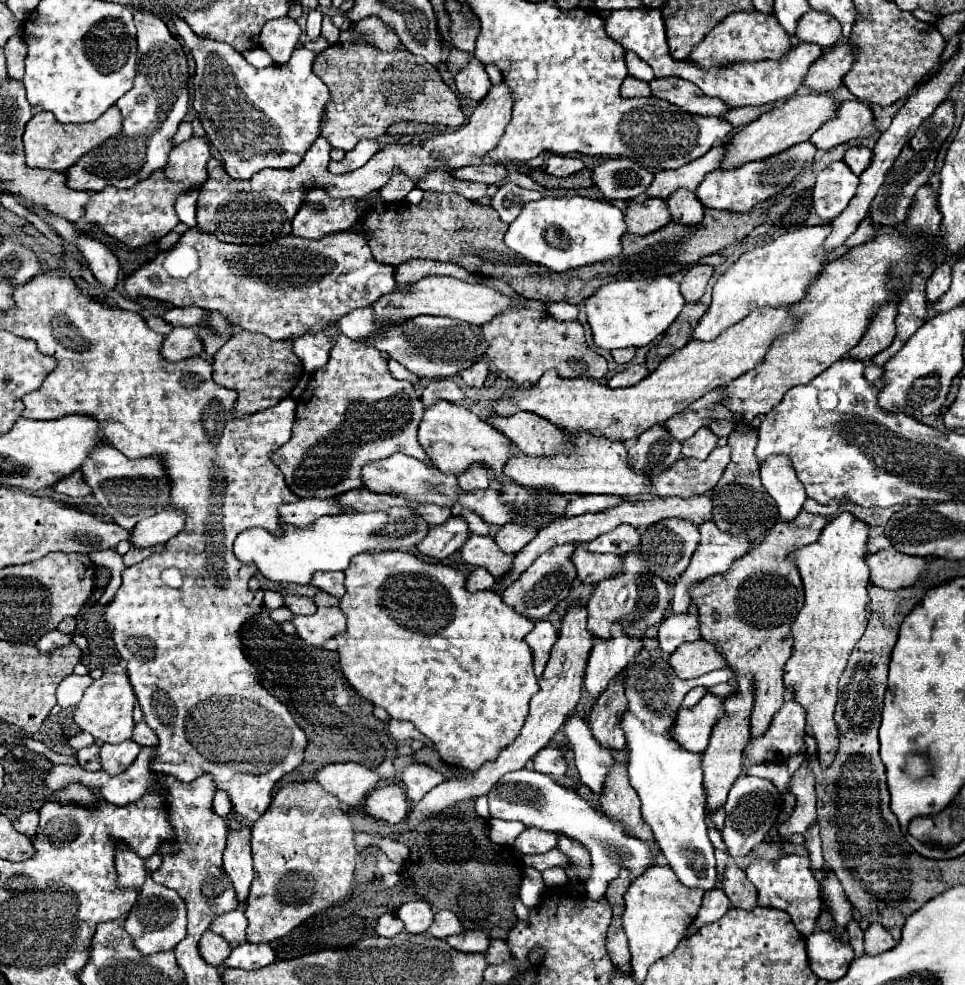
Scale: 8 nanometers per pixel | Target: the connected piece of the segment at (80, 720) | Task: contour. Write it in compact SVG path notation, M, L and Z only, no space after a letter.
M104 674L102 678L94 680L88 686L80 704L74 708L74 716L72 716L74 726L82 732L92 734L94 738L98 738L102 742L120 744L132 736L133 709L136 703L136 696L130 686L128 674Z

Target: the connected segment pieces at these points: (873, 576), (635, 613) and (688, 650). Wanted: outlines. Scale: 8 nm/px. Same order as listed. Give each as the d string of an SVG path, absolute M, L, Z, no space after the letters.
M892 546L876 554L868 554L866 564L870 566L870 582L886 590L900 590L912 586L920 572L926 568L926 560L896 552Z
M630 550L630 554L622 556L622 570L602 582L598 582L586 602L588 612L588 630L596 638L610 638L610 626L614 622L626 622L626 634L630 638L644 638L650 626L662 622L664 612L670 604L670 590L668 582L662 578L654 578L650 570L644 568L638 550Z
M702 638L678 646L678 650L674 650L674 654L668 658L668 664L674 668L678 678L698 678L726 666L718 648Z

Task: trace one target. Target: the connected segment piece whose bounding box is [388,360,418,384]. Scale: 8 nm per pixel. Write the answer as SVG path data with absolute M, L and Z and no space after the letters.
M388 360L388 370L390 370L390 374L394 376L394 378L398 378L398 380L408 380L408 382L418 382L418 376L414 376L410 370L406 370L400 362L396 362L396 360Z

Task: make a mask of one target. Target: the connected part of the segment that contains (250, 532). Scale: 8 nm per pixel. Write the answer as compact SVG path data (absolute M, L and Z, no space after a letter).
M390 508L378 512L342 512L336 516L322 516L310 526L282 524L282 536L266 528L248 528L234 540L234 554L242 564L256 566L258 572L272 582L310 584L316 572L346 570L350 560L362 552L400 550L410 552L426 532L428 524L414 510Z

